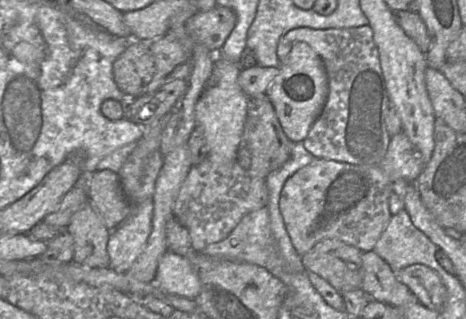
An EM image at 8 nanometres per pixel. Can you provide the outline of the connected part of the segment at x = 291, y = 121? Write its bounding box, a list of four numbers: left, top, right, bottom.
[266,42,327,142]

